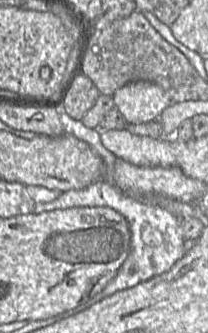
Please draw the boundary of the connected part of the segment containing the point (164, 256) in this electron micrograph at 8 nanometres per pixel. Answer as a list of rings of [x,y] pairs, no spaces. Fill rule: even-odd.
[[[60,111],[60,120],[64,127],[64,134],[73,135],[88,143],[101,157],[103,162],[103,178],[100,178],[85,188],[62,192],[58,198],[51,202],[36,203],[30,214],[39,214],[72,207],[105,206],[110,207],[123,215],[128,221],[132,233],[131,252],[118,270],[116,276],[94,298],[68,312],[75,313],[117,291],[134,287],[141,282],[167,272],[187,251],[185,249],[186,240],[182,233],[182,221],[180,219],[157,205],[142,202],[125,194],[113,183],[113,166],[117,157],[103,146],[100,137],[101,130],[89,129],[82,124],[81,120],[76,121],[62,111]]]

